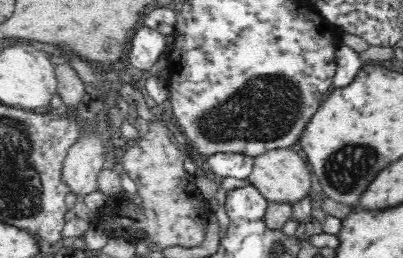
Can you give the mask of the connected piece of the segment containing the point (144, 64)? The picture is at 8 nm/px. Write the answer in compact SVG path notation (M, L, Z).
M141 24L131 36L128 55L134 70L147 73L166 51L166 35Z

